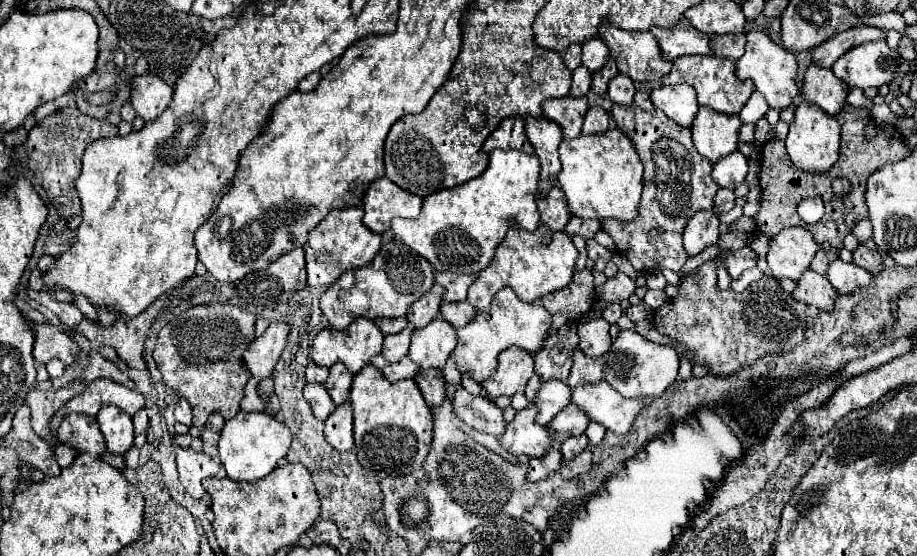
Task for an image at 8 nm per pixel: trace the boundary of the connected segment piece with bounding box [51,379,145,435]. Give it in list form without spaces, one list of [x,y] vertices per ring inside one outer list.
[[[97,379],[91,385],[87,385],[87,389],[73,397],[71,401],[65,403],[65,407],[61,407],[55,413],[55,419],[51,419],[51,431],[53,435],[57,433],[59,423],[63,421],[63,417],[67,413],[81,413],[81,415],[97,415],[101,407],[105,405],[115,405],[119,409],[123,409],[129,415],[135,415],[137,411],[145,409],[145,399],[141,393],[131,391],[119,383],[107,381],[107,379]]]

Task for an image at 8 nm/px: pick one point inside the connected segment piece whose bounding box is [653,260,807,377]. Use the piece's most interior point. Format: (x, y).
(726, 330)

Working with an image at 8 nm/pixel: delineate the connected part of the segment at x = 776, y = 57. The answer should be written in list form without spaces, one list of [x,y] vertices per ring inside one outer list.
[[[747,31],[747,45],[745,45],[745,53],[741,59],[735,61],[735,75],[739,79],[751,79],[755,83],[755,89],[767,99],[769,107],[775,109],[785,109],[789,105],[793,105],[799,89],[795,83],[797,77],[797,63],[795,63],[795,55],[787,49],[783,49],[781,45],[773,43],[765,33],[761,31]]]

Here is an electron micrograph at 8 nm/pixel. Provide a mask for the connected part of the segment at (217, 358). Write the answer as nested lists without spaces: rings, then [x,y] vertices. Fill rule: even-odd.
[[[209,273],[193,275],[183,285],[161,295],[167,307],[167,325],[157,335],[157,367],[167,387],[185,397],[193,407],[193,425],[203,427],[209,413],[221,411],[225,419],[231,419],[239,411],[243,389],[251,377],[243,369],[241,355],[253,341],[253,325],[257,315],[241,307],[227,307],[219,303],[217,289],[221,283]]]

